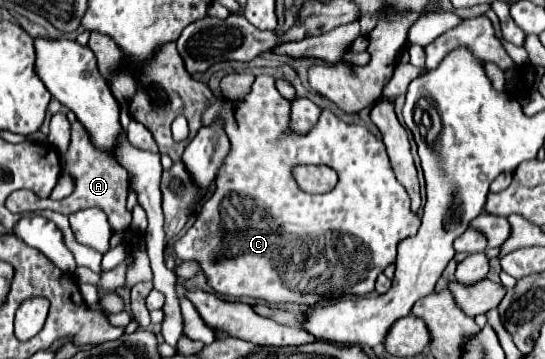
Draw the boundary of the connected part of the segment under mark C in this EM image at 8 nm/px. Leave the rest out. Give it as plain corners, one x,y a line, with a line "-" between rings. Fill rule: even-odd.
259,75
243,101
217,97
217,103
205,111
203,125
209,125
219,115
231,141
231,153
225,157
225,163
217,173
217,187
213,195
205,199
197,221
181,239
165,247
165,255
201,263
211,287
217,293
235,299
249,297
269,305
297,303
313,307
327,299
339,299
345,293
373,293
377,275
383,273
389,263
395,263
397,243
415,235
421,225
421,219
409,207
405,187
401,187
393,175
383,141
365,127
343,123
329,109
323,109
317,125
307,135
289,133
289,101
281,97
271,75
-
299,163
333,167
339,175
337,185
323,195
301,191
291,177
293,165

